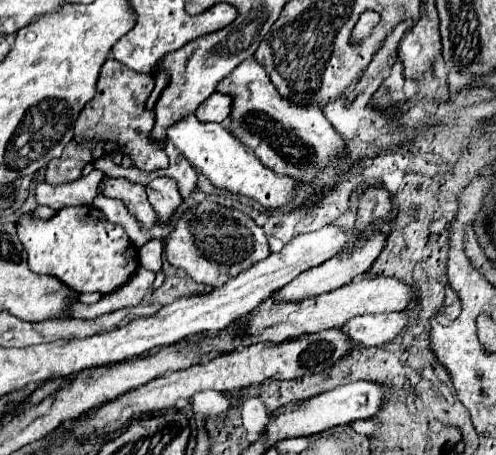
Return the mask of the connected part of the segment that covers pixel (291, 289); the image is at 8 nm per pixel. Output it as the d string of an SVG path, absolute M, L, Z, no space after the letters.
M374 235L374 239L366 239L366 243L358 243L358 247L354 247L354 251L342 251L342 255L334 255L334 259L328 259L326 263L304 271L302 275L292 279L288 285L284 285L280 291L276 291L272 299L274 301L298 301L304 297L322 295L326 291L338 289L338 287L350 283L356 275L366 273L372 267L372 263L378 259L378 255L382 253L384 247L386 247L386 235Z

